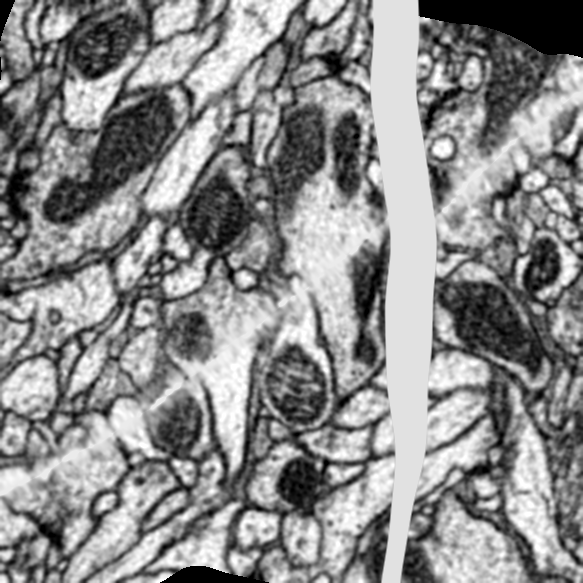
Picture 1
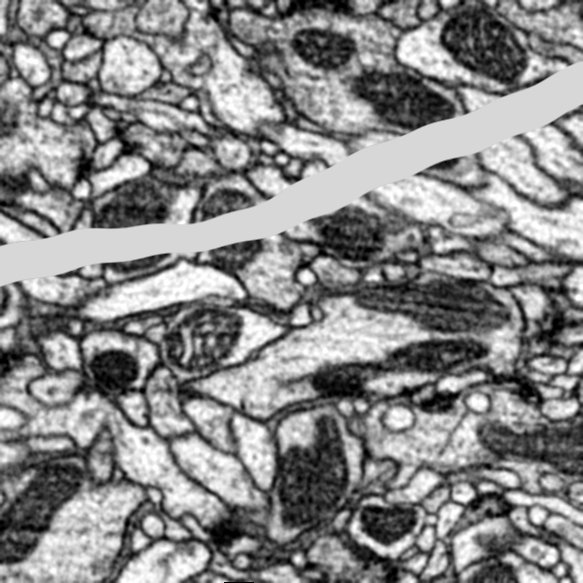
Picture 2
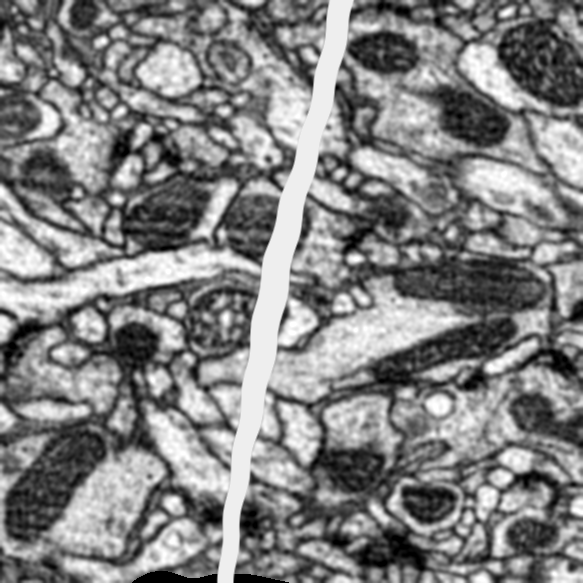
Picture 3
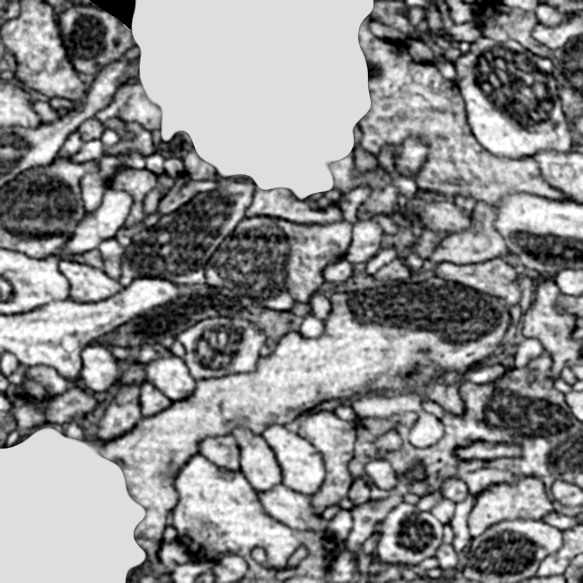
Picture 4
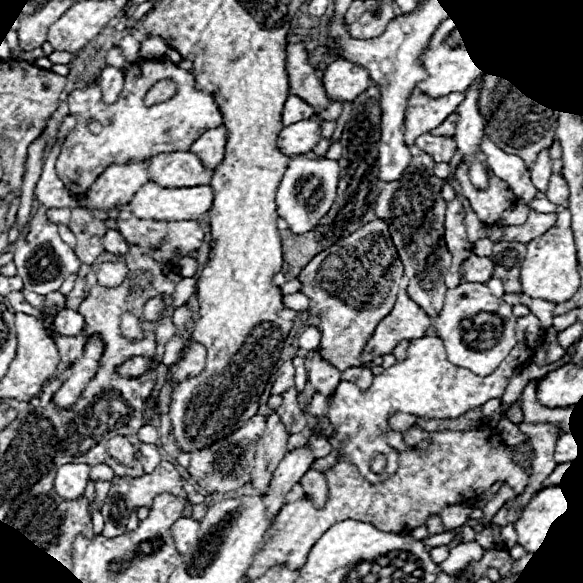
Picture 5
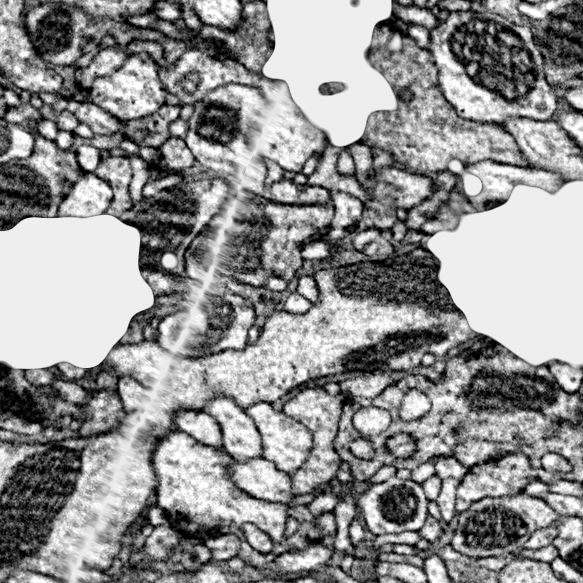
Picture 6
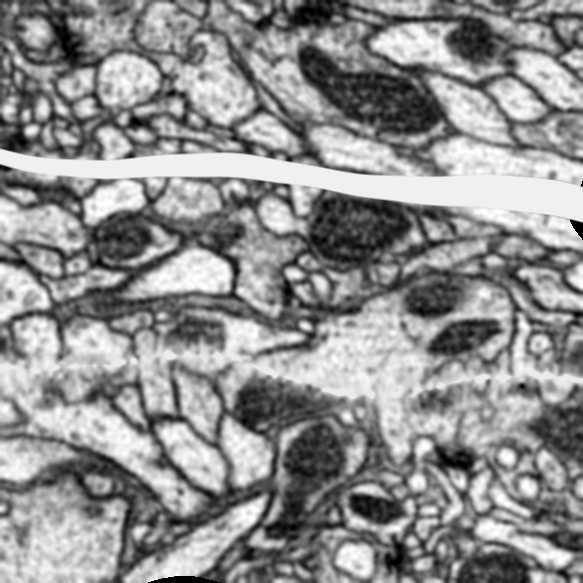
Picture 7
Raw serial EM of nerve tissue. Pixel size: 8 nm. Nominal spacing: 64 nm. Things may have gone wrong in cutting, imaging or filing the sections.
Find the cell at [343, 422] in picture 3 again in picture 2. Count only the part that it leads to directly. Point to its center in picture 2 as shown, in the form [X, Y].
[320, 463]

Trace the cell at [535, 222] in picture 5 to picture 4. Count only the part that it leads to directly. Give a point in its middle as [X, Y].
[142, 142]

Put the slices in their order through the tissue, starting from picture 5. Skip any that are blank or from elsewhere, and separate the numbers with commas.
5, 4, 6, 3, 2, 1, 7

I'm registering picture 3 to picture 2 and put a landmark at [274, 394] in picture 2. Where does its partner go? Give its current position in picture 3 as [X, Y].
[319, 383]

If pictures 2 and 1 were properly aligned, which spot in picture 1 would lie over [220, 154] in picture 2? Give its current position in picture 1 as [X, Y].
[137, 325]

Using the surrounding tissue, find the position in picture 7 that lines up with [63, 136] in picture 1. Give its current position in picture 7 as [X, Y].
[377, 38]

